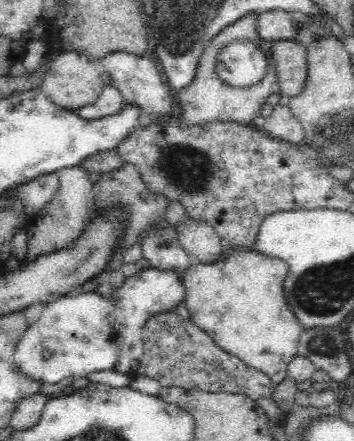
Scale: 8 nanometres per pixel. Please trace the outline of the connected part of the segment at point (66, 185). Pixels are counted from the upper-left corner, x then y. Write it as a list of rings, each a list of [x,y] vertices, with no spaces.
[[[79,165],[60,169],[57,174],[59,189],[55,192],[53,199],[41,211],[33,215],[25,227],[28,245],[26,261],[37,259],[41,254],[67,248],[84,232],[84,227],[90,217],[91,210],[87,204],[94,186],[94,183],[89,180],[90,172]]]

